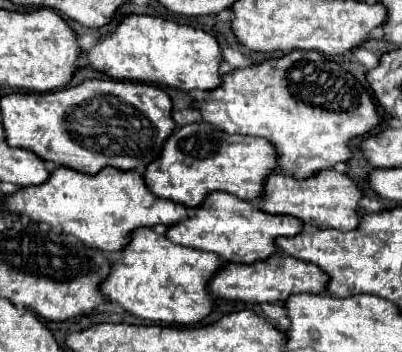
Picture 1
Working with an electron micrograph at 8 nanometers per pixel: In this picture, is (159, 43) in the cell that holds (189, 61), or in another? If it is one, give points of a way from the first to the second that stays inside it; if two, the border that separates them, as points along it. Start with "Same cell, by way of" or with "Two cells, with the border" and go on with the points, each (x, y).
Same cell, by way of (188, 61), (167, 56)

